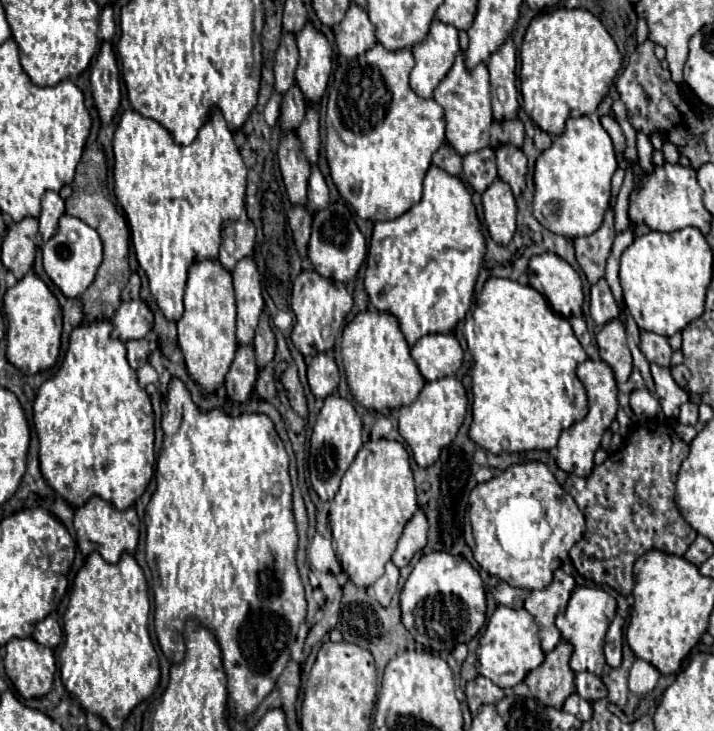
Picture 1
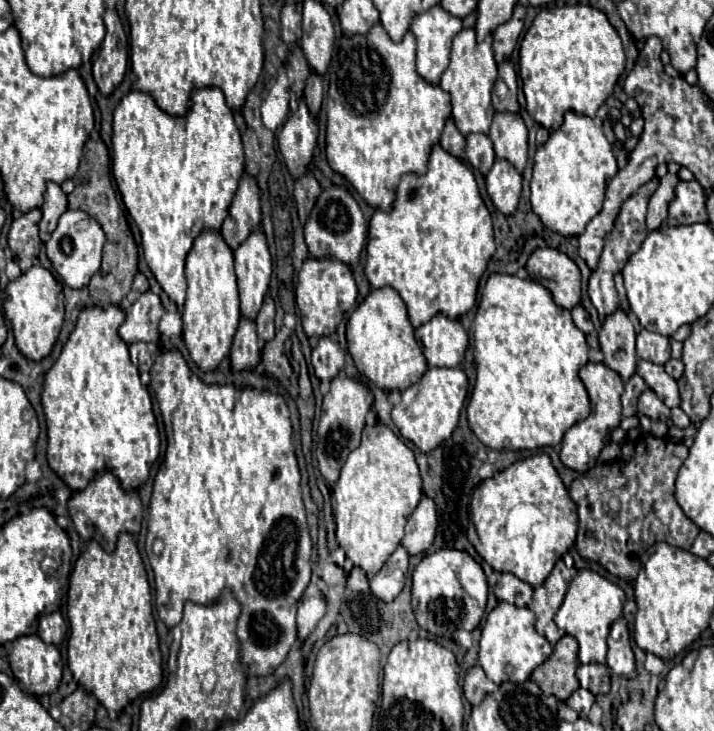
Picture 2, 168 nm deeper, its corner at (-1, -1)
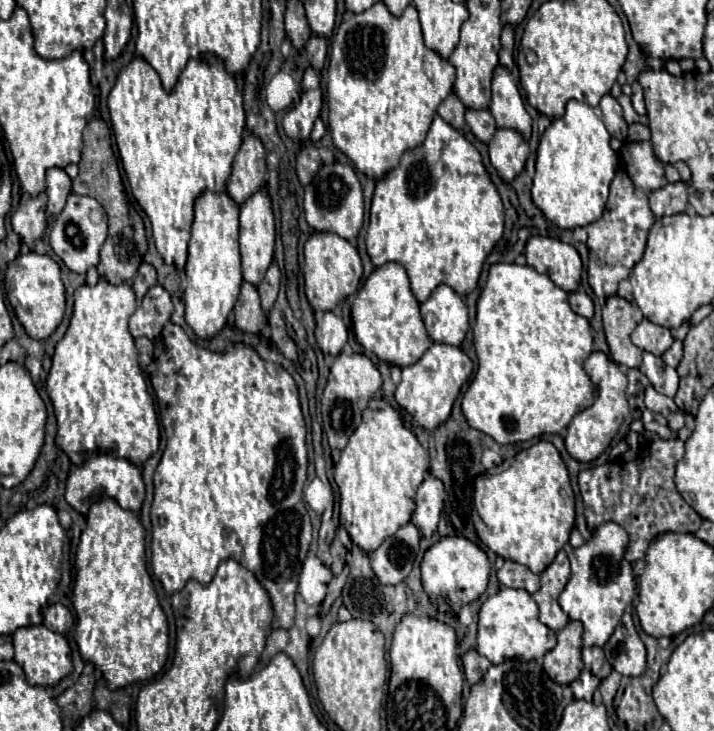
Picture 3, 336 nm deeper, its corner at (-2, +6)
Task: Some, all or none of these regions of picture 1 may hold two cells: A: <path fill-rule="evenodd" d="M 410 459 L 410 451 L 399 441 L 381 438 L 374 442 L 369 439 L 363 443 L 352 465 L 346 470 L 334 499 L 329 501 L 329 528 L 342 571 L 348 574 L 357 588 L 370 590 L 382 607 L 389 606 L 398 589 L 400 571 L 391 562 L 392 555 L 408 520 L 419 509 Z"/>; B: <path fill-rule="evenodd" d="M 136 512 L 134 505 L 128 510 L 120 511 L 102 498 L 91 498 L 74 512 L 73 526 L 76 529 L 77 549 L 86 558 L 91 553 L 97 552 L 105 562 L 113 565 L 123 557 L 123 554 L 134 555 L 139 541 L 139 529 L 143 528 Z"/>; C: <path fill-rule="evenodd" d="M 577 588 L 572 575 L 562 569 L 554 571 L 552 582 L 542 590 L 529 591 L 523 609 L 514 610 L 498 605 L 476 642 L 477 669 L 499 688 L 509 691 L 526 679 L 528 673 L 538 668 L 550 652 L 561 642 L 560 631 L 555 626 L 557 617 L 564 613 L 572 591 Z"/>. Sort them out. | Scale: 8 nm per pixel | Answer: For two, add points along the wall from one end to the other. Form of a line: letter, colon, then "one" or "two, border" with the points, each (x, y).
A: two, border (390, 561), (385, 565), (383, 573), (370, 589)
B: one
C: two, border (523, 609), (533, 617), (538, 626), (540, 647), (544, 653)

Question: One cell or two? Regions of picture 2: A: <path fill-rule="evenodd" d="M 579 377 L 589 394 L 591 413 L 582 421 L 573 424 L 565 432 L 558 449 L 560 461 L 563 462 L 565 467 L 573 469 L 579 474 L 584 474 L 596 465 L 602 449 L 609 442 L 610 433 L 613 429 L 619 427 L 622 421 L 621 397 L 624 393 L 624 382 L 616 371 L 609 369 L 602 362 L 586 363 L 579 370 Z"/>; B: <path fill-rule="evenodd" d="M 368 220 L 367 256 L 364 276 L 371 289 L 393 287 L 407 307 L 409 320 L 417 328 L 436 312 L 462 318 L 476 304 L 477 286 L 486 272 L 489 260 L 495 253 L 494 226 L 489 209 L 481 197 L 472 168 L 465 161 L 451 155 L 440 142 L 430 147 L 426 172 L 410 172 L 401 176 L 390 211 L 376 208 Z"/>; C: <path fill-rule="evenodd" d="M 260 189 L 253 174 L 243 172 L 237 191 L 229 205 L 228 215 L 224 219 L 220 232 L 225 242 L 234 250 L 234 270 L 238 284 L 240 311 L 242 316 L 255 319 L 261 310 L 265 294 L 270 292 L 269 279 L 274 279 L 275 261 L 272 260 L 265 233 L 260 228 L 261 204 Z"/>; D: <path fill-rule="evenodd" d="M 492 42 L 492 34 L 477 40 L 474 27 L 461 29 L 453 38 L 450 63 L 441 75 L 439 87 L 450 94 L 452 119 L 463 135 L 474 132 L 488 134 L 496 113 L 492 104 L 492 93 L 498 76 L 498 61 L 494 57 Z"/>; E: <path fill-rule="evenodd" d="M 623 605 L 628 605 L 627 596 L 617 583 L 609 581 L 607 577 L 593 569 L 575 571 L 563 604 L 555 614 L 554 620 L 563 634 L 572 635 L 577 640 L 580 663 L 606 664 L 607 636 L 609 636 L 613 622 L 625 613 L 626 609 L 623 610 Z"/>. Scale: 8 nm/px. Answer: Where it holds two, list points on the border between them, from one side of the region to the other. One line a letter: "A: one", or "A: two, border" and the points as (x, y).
A: one
B: one
C: two, border (259, 228), (255, 228), (233, 249)
D: one
E: one

